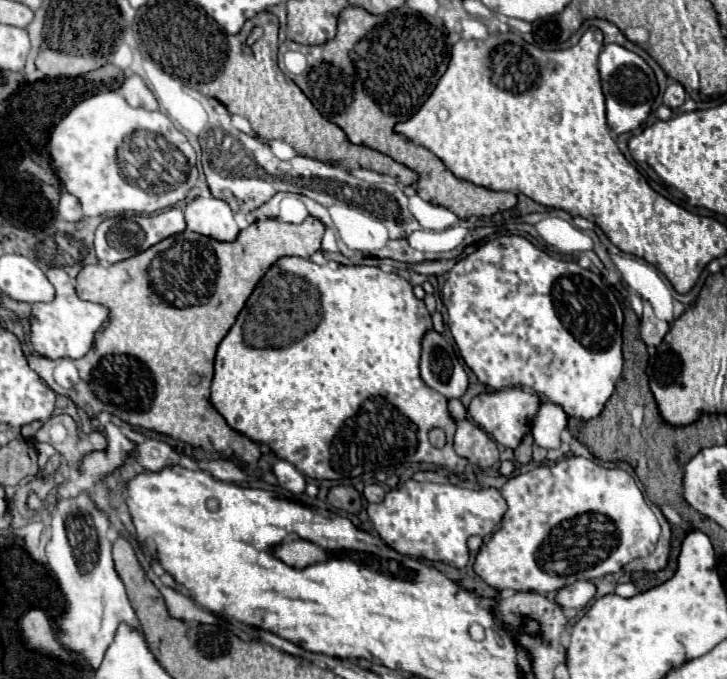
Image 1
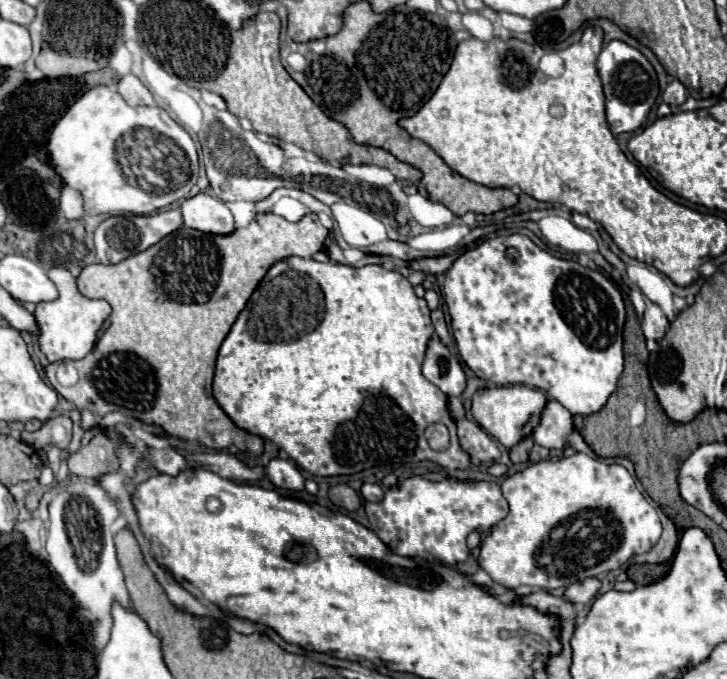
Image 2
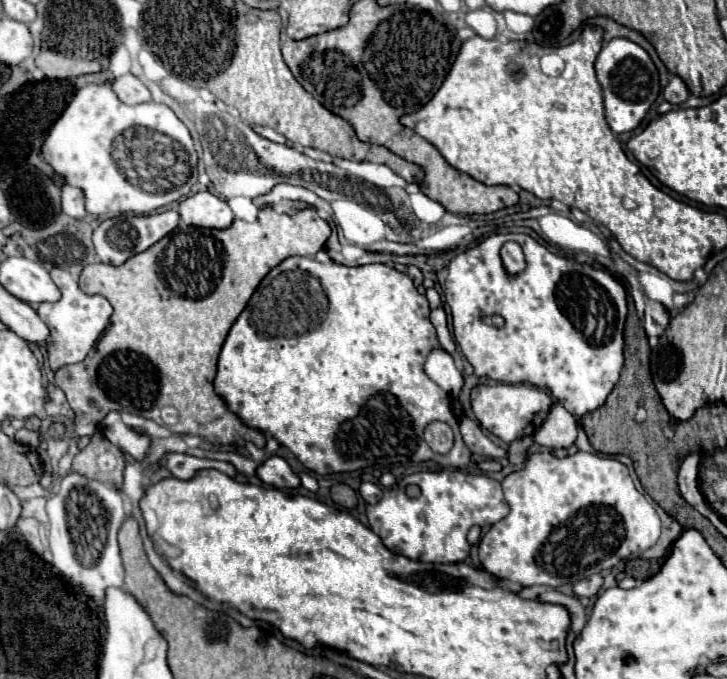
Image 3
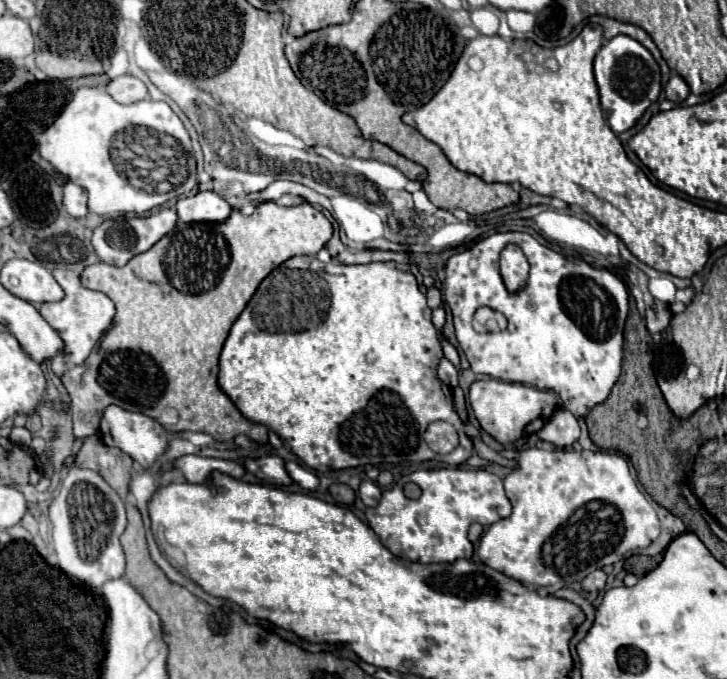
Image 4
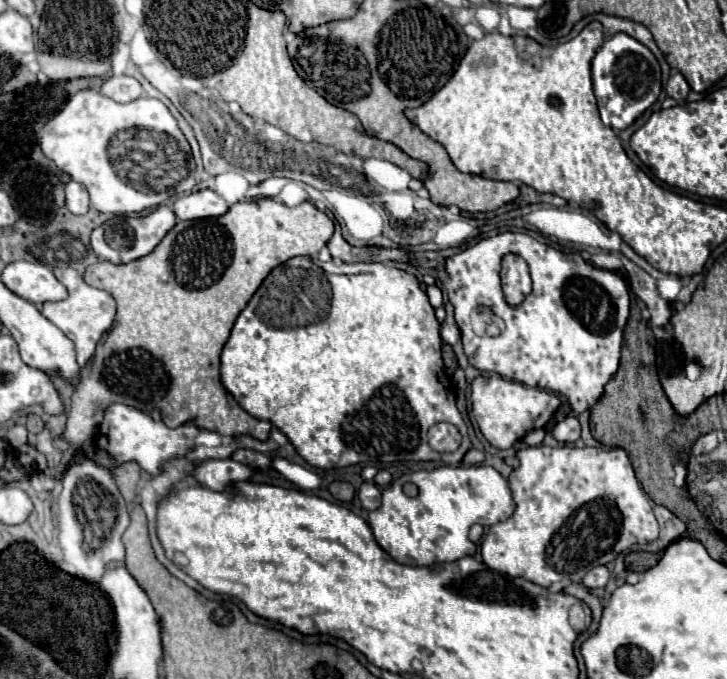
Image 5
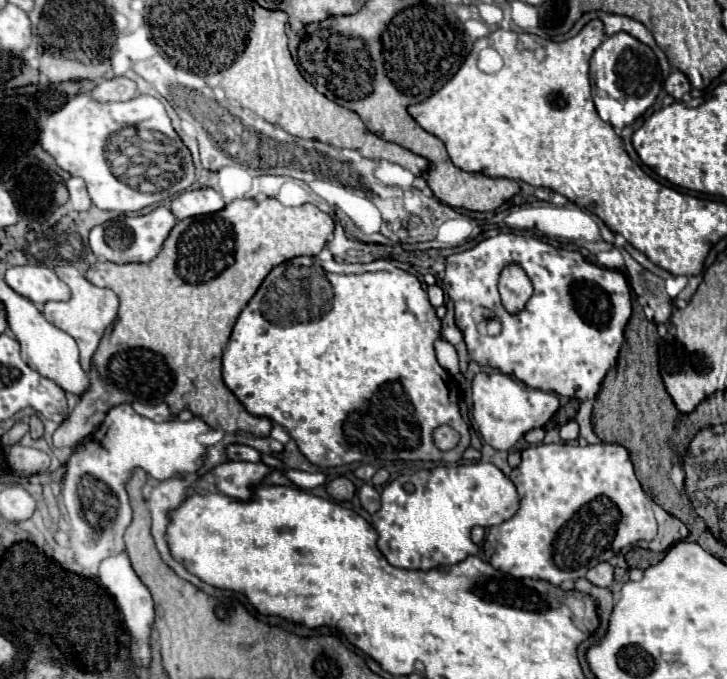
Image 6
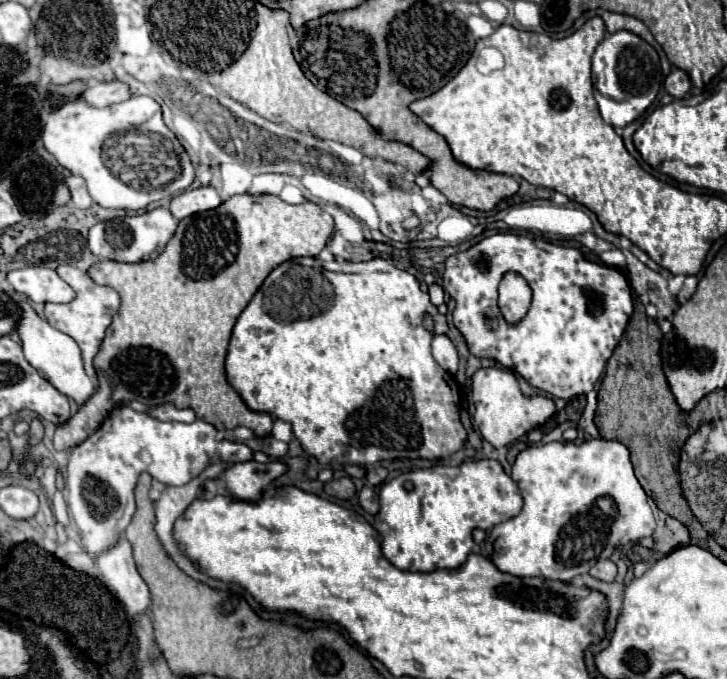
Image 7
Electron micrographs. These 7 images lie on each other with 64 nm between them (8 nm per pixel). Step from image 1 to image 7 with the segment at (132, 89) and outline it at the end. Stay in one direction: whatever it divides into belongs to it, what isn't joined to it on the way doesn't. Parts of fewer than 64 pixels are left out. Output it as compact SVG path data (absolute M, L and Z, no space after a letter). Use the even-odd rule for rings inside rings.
M112 80L112 82L94 82L88 86L88 90L82 94L82 98L88 102L88 104L94 104L98 108L102 106L110 106L110 104L116 104L116 102L122 102L122 100L128 100L132 94L130 94L130 88L128 84L120 82L120 80Z

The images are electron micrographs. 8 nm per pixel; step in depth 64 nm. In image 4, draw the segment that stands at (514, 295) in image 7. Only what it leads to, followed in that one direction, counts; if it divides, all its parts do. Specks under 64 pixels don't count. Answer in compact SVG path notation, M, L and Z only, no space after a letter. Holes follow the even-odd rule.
M508 244L502 250L502 254L500 254L500 274L506 282L506 286L510 288L510 292L516 292L518 288L522 288L522 284L526 282L526 276L528 276L528 268L530 268L528 260L516 244Z

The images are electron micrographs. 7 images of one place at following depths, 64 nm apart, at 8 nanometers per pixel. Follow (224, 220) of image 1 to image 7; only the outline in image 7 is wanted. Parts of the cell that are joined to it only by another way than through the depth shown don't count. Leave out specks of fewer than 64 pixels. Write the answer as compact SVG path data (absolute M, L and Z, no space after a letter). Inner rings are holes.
M200 186L196 190L184 190L170 200L170 212L174 218L182 220L198 212L214 210L222 204L220 194L212 186Z

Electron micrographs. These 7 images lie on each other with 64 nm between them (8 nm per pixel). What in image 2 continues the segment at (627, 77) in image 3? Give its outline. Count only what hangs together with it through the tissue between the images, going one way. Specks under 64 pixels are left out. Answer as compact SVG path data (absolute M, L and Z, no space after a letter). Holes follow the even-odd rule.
M612 40L602 48L596 68L604 84L606 118L612 134L638 130L658 98L658 78L652 64L636 48L622 44L620 40Z

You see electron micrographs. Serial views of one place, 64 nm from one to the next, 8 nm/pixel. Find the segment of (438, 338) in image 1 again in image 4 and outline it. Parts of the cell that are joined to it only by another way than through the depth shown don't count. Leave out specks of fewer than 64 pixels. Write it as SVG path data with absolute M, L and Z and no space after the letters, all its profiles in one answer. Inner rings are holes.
M440 358L440 362L436 364L436 376L440 382L444 382L450 388L458 386L458 370L448 358Z

